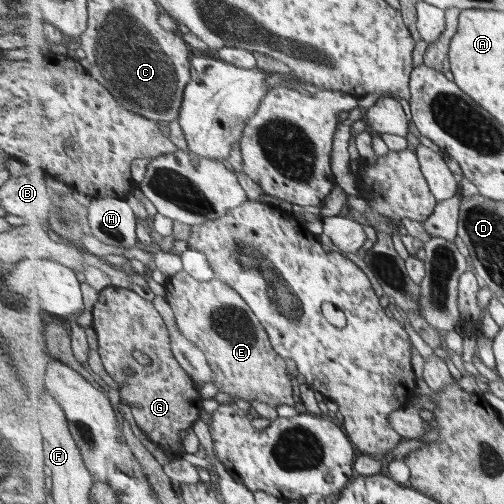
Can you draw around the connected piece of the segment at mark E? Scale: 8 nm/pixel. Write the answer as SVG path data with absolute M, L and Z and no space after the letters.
M185 270L169 277L164 287L167 292L165 297L175 312L173 319L179 332L195 343L195 346L207 356L209 366L216 374L213 385L217 387L219 392L227 394L233 400L240 399L249 403L252 403L253 400L259 400L259 402L265 402L273 407L295 406L293 378L289 374L290 372L287 372L285 358L276 352L264 325L261 324L259 317L241 296L241 293L237 292L236 288L219 278L210 281L197 279Z

